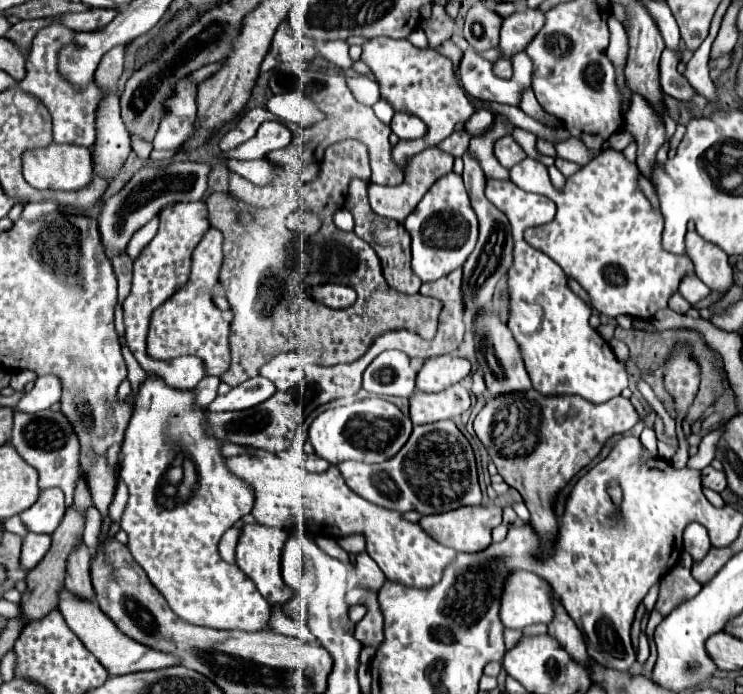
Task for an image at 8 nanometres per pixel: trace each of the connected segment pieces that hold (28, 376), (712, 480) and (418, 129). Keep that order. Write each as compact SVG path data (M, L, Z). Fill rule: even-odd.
M19 370L13 372L11 377L10 386L13 390L17 390L17 392L21 392L23 386L25 386L29 380L35 380L35 376L33 376L33 372L30 370Z
M705 466L701 470L701 484L703 484L703 488L723 492L727 488L727 478L723 472L717 472L713 466Z
M397 112L389 126L391 126L393 134L401 140L417 140L427 134L427 126L417 116L411 116L405 112Z

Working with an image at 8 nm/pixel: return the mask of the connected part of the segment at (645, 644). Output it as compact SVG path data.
M642 632L639 636L639 644L636 653L637 662L644 664L650 655L650 647L648 637L645 632Z

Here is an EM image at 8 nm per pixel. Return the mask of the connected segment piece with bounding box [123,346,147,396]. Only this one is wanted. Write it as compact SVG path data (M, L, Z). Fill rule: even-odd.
M123 346L123 358L125 358L125 362L127 362L127 370L129 370L129 382L131 382L131 386L133 386L133 396L137 396L137 392L139 392L139 386L145 382L145 370L135 362L135 356L131 354L131 350L127 350L127 346Z

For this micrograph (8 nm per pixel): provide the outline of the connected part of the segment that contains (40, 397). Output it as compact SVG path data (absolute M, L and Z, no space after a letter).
M43 376L35 380L35 386L31 392L25 392L21 400L13 406L13 412L25 412L25 414L35 414L51 404L59 402L61 398L61 382L55 376Z

